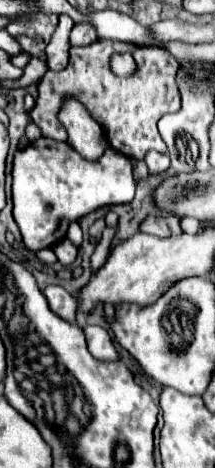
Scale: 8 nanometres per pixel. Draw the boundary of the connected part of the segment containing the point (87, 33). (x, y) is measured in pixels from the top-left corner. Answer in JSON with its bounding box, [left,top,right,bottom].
[69,25,97,47]

